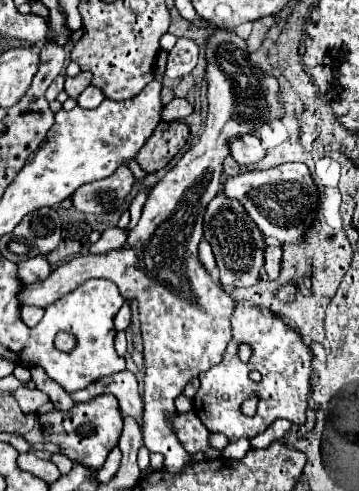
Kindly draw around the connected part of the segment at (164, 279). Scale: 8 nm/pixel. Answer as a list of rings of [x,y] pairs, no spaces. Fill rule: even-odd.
[[[210,23],[210,37],[206,41],[206,81],[208,81],[208,117],[206,117],[206,129],[198,137],[198,143],[184,153],[184,157],[170,169],[152,189],[142,217],[138,225],[130,231],[130,243],[120,253],[110,255],[84,255],[70,259],[62,265],[58,265],[46,279],[38,283],[24,285],[18,293],[18,301],[21,305],[46,307],[72,291],[74,287],[80,287],[88,279],[94,277],[106,277],[118,285],[124,299],[138,299],[140,307],[140,327],[142,327],[142,339],[144,339],[144,363],[146,363],[146,377],[144,377],[144,445],[150,451],[162,453],[166,457],[164,469],[170,473],[178,473],[184,465],[190,465],[190,455],[178,441],[170,421],[168,413],[176,413],[174,399],[184,391],[186,383],[194,377],[198,377],[200,371],[206,371],[220,363],[226,345],[230,341],[230,315],[234,309],[232,297],[222,289],[222,285],[214,283],[212,277],[206,273],[198,259],[198,243],[202,241],[202,217],[206,211],[206,205],[216,197],[220,191],[220,175],[222,175],[222,161],[230,155],[226,143],[234,135],[246,135],[254,133],[254,129],[272,117],[282,117],[284,107],[278,99],[278,81],[274,77],[268,77],[260,71],[258,65],[250,65],[250,53],[246,51],[246,41],[238,37],[234,31],[226,31]]]

